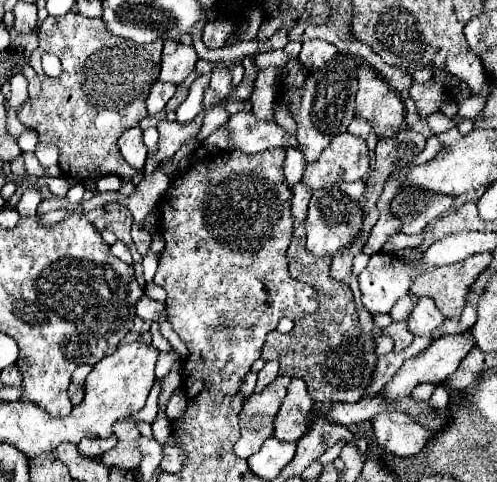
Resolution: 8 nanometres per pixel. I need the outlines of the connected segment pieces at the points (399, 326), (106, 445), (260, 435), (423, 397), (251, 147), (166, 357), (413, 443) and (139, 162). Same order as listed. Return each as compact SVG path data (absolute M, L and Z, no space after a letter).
M402 321L402 323L392 323L384 329L386 335L390 335L394 339L394 349L404 349L410 345L412 341L412 335L408 331L408 321Z
M86 437L78 443L78 451L80 455L84 457L100 457L102 453L106 453L108 449L112 449L116 445L116 437L108 437L108 439L102 439L102 437Z
M276 377L262 393L252 393L244 401L244 407L238 417L242 437L234 445L234 453L238 457L248 459L260 449L262 441L272 435L272 421L286 395L288 383L288 377Z
M432 383L418 385L418 387L412 391L412 397L414 397L414 401L418 401L418 403L422 403L422 401L428 401L428 399L430 399L430 395L432 395L432 391L434 391L434 387L436 387L436 385L432 385Z
M240 111L226 127L232 129L232 145L244 153L260 153L272 147L294 147L300 149L300 143L294 135L286 133L276 121L258 119L252 111Z
M170 351L170 353L160 353L158 363L156 363L156 377L158 377L158 379L164 379L164 377L170 373L174 359L178 359L178 353L176 353L176 351Z
M400 411L376 415L372 419L372 431L378 447L396 457L416 455L430 437L430 431Z
M132 127L128 131L122 133L122 137L118 139L118 147L122 157L138 171L144 169L146 163L146 145L142 141L142 129L140 127Z

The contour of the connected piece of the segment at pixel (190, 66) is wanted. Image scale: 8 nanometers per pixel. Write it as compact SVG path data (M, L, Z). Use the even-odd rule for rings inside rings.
M164 41L160 81L180 85L194 71L196 61L198 55L192 45L182 45L178 41Z

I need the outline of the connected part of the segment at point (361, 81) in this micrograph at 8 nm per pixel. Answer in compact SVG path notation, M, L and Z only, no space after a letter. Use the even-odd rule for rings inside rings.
M362 65L358 73L356 117L368 119L378 137L392 137L404 123L404 113L404 103L396 91L374 69Z

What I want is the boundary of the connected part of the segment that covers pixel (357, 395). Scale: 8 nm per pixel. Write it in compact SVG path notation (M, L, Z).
M304 221L296 225L292 243L288 247L288 271L294 279L300 279L316 289L318 295L318 311L296 319L294 329L286 335L272 331L266 337L262 347L262 359L278 359L280 371L278 375L304 379L308 385L308 393L316 403L356 403L366 395L366 389L372 381L376 369L376 343L374 337L368 337L360 329L356 303L352 291L342 281L332 279L330 275L330 259L332 257L316 257L306 251L304 245Z

